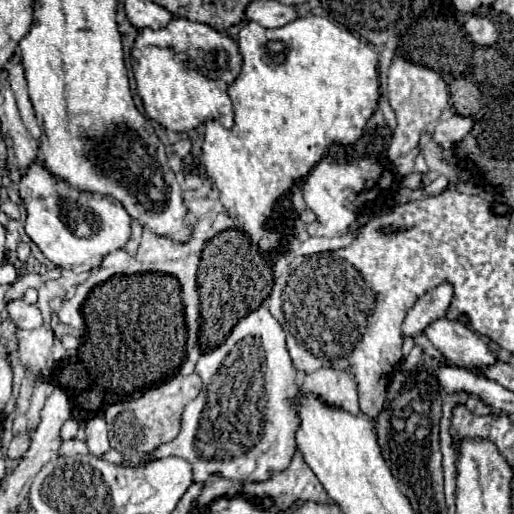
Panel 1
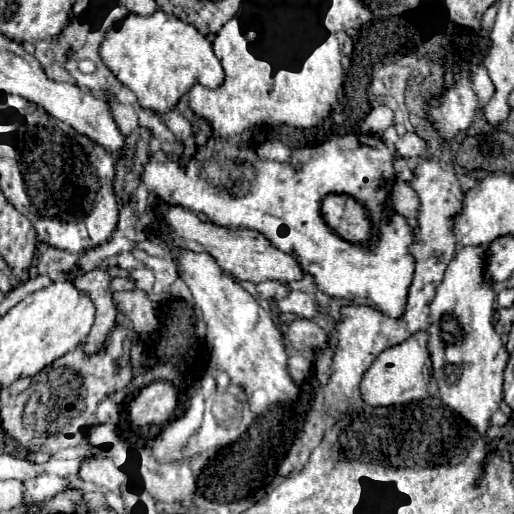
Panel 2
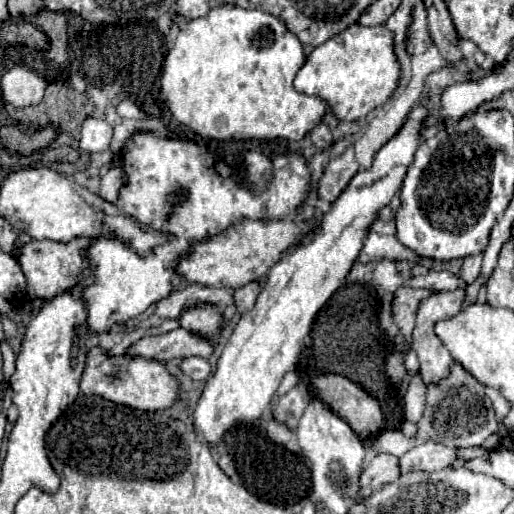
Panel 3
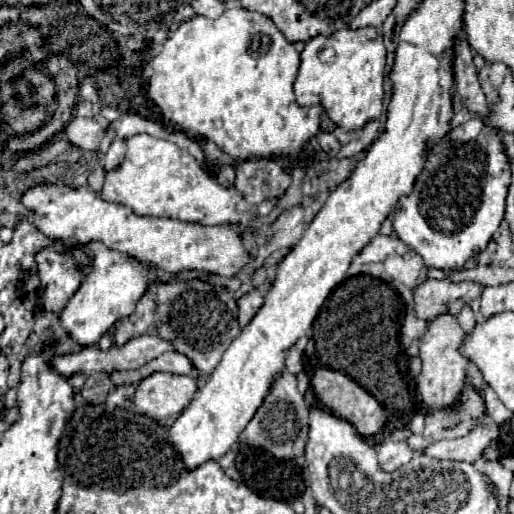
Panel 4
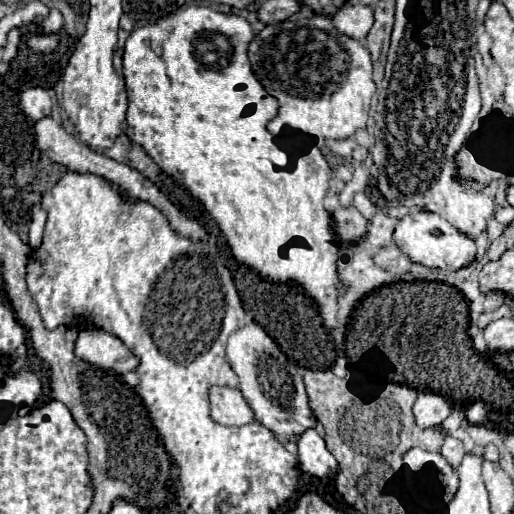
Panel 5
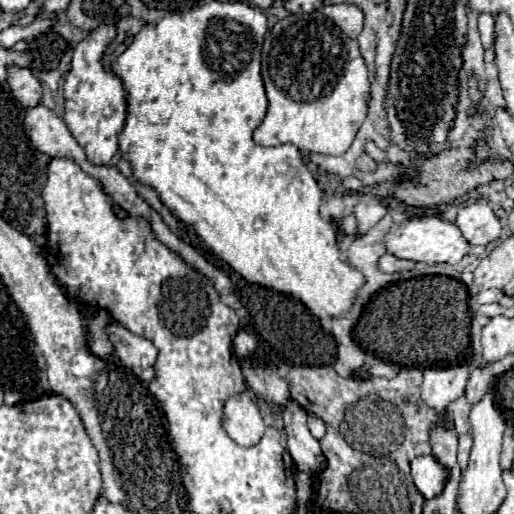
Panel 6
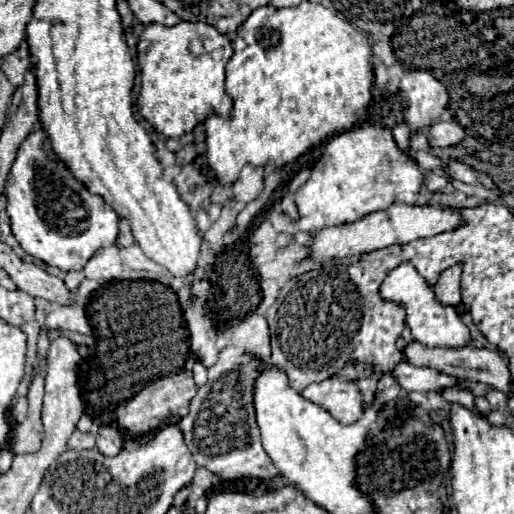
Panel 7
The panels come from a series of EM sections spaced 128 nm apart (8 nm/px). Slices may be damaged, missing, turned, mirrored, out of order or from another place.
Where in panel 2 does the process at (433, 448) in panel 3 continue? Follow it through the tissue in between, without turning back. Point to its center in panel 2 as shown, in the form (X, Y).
(101, 471)

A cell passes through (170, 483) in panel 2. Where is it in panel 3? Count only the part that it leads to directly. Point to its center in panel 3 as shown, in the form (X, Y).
(457, 412)

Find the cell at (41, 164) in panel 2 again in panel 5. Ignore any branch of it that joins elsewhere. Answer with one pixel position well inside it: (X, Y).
(425, 239)

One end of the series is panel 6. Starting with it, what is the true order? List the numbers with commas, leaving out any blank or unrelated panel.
6, 5, 1, 7, 4, 3, 2

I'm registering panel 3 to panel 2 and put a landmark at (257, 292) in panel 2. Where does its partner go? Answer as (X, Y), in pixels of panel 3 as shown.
(252, 296)

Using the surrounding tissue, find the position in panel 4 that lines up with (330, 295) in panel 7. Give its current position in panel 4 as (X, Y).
(181, 292)

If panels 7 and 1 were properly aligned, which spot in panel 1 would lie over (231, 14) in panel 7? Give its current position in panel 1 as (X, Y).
(224, 19)

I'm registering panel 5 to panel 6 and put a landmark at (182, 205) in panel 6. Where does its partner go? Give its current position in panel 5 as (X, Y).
(191, 189)

